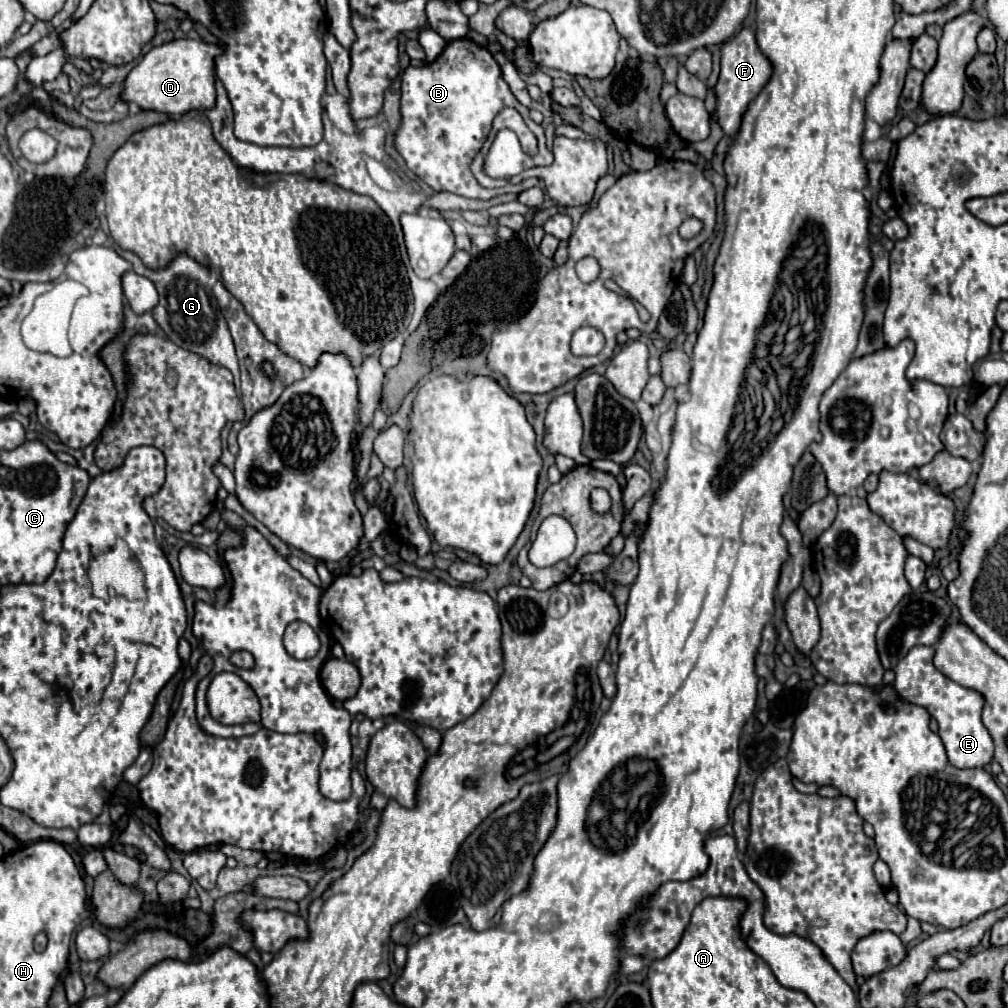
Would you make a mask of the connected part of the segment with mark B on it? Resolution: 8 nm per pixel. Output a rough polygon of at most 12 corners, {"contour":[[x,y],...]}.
{"contour":[[446,45],[402,75],[396,149],[434,191],[490,199],[538,177],[482,187],[470,163],[514,107],[544,129],[486,47]]}

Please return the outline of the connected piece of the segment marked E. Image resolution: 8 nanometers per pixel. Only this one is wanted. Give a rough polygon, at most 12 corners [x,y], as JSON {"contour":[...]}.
{"contour":[[916,645],[894,667],[896,691],[938,721],[948,761],[984,767],[994,743],[984,699]]}

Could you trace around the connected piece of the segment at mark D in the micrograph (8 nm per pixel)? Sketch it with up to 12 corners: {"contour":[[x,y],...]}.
{"contour":[[198,39],[150,49],[120,99],[170,117],[216,101],[214,57]]}

